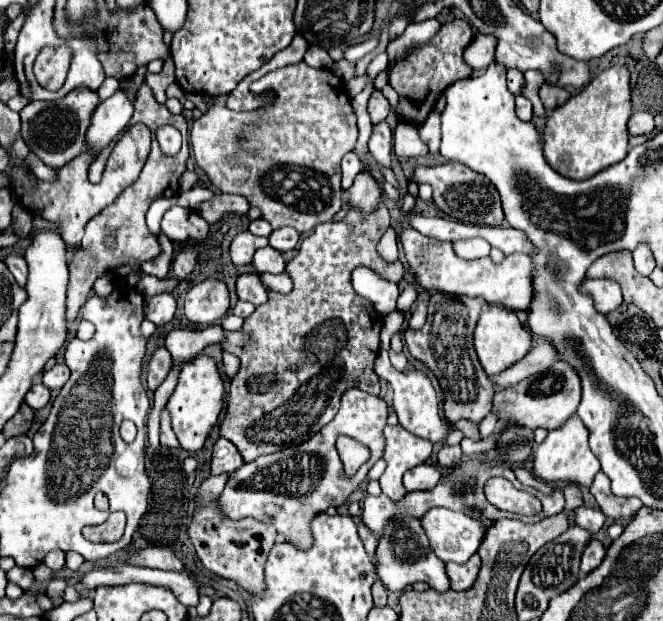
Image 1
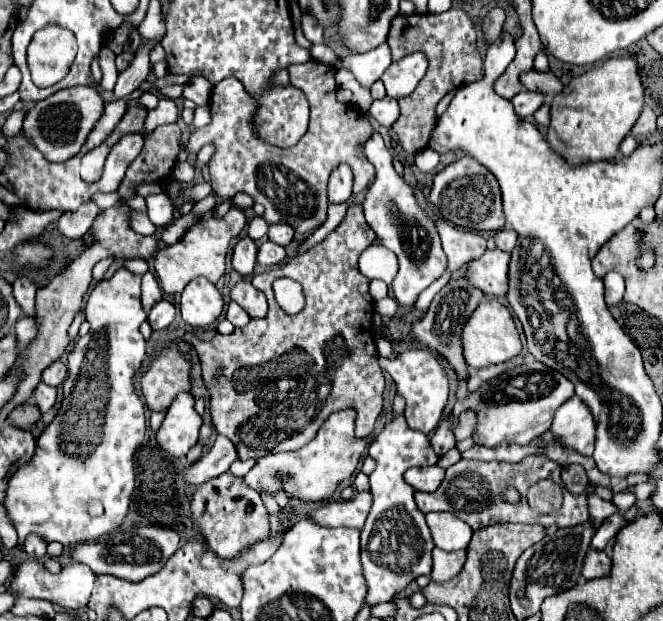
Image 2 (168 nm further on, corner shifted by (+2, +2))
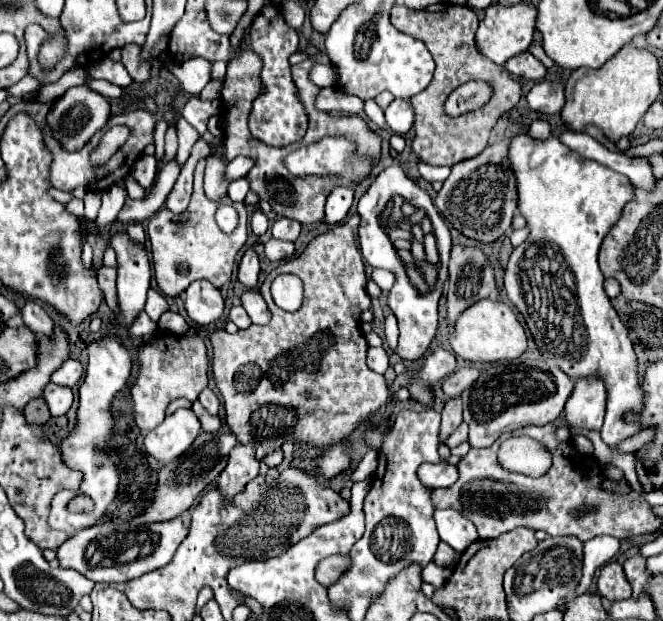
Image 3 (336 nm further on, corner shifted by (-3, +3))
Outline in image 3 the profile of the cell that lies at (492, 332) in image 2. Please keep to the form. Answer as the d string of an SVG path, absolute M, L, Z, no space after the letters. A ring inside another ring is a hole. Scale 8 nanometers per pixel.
M480 299L476 305L466 309L450 335L450 345L456 355L460 355L466 361L482 361L482 363L492 363L492 361L512 361L518 359L526 351L526 333L520 321L516 319L516 313L500 301L490 301L490 299Z

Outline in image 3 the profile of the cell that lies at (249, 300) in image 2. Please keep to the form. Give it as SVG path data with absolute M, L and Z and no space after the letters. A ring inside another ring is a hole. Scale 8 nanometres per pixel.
M254 289L244 291L244 295L242 295L242 305L244 305L246 313L250 315L252 323L256 323L256 325L264 325L264 323L270 321L268 305L266 305L264 297L262 297L258 291L254 291Z

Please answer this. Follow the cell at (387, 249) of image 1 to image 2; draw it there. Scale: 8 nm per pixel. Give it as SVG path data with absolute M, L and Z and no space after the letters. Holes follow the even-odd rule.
M375 242L361 254L359 272L363 272L367 278L379 278L389 286L397 274L397 258Z

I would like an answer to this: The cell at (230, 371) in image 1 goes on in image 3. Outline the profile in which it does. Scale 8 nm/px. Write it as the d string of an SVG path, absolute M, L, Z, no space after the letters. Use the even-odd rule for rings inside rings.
M194 401L194 403L192 403L192 409L194 409L194 413L198 415L198 419L200 419L200 423L202 423L202 431L204 431L204 433L216 433L216 431L218 431L218 427L220 427L220 419L218 419L218 417L208 415L208 411L204 411L204 409L202 409L202 405L200 405L198 401Z

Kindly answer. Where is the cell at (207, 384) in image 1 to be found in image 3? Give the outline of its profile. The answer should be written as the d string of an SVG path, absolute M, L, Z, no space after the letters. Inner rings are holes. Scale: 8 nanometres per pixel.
M178 409L168 415L156 429L144 439L144 451L154 455L162 463L170 463L180 457L200 435L200 421L192 409Z

